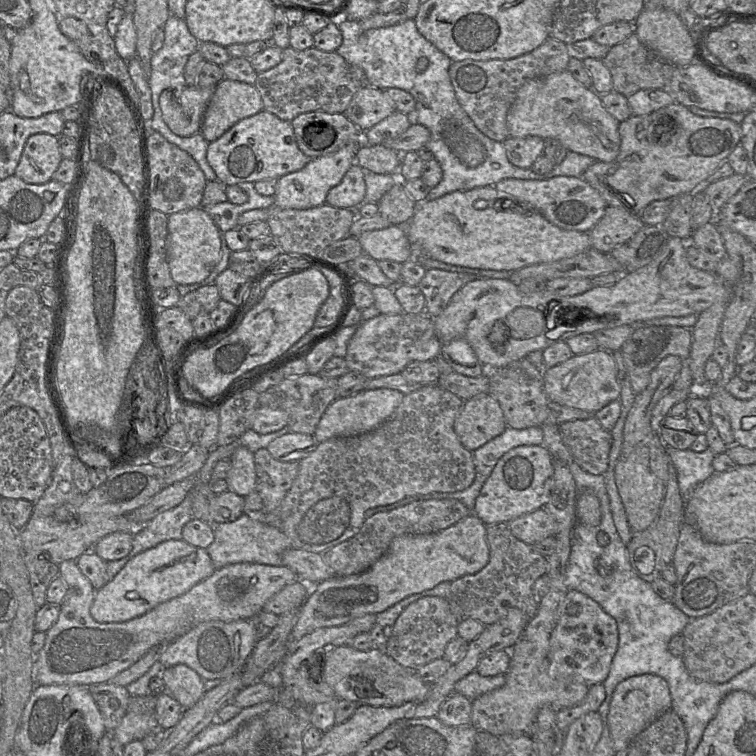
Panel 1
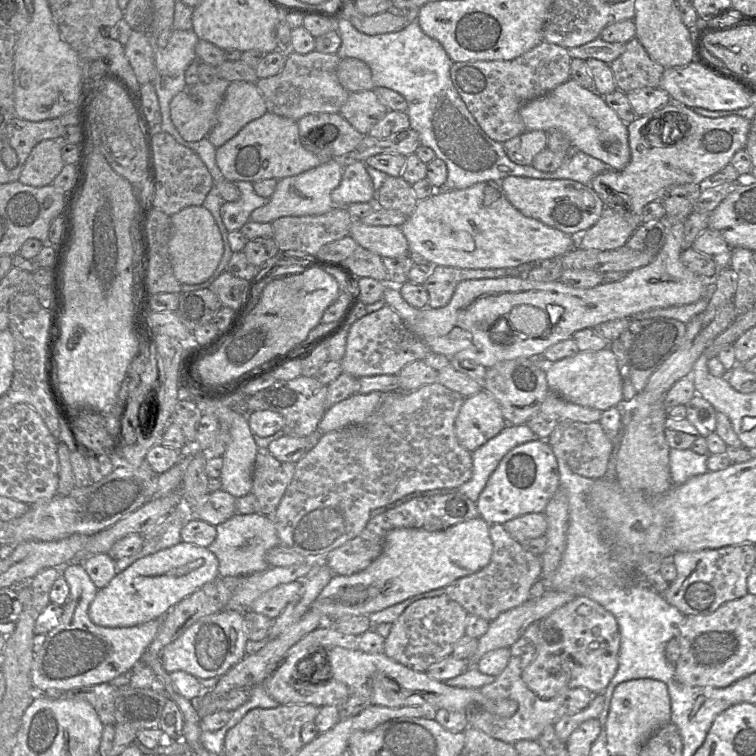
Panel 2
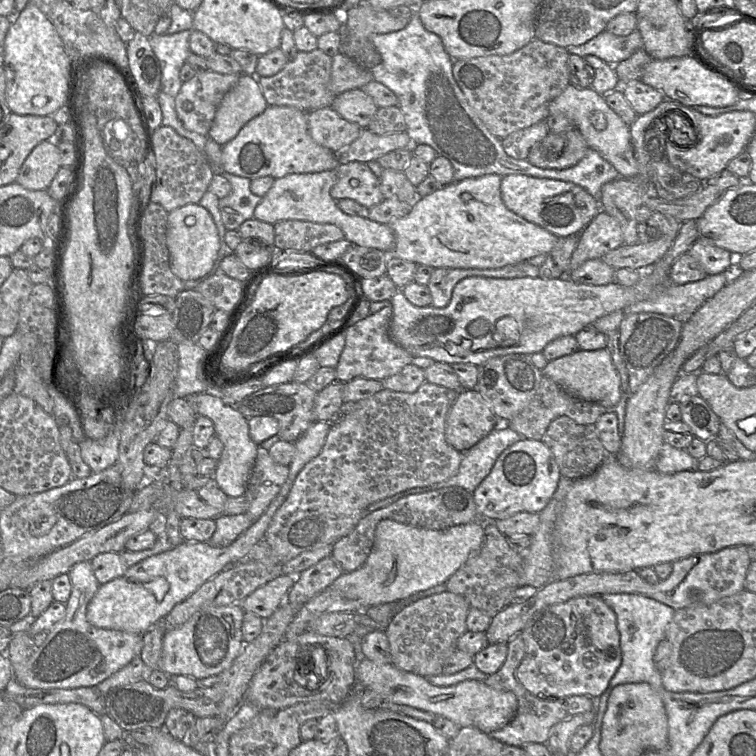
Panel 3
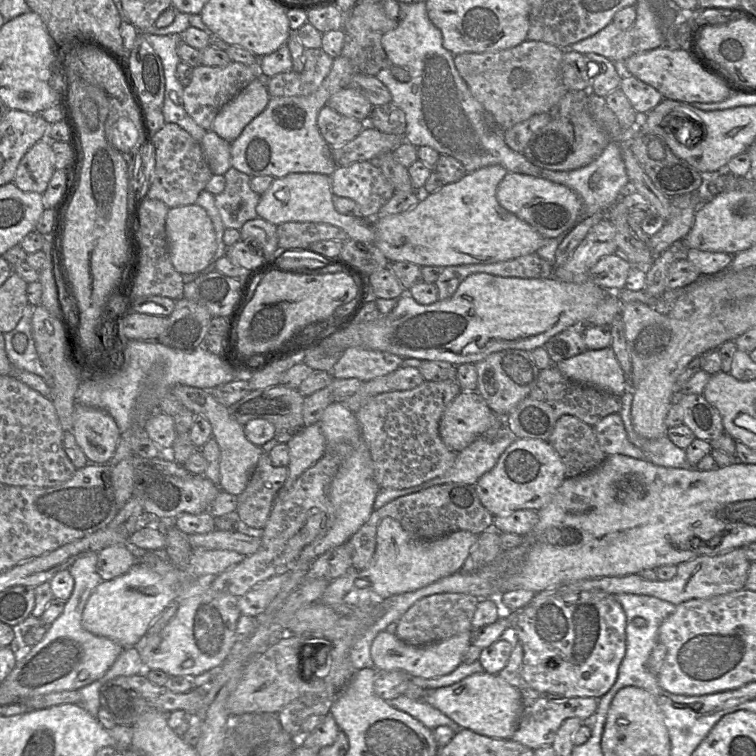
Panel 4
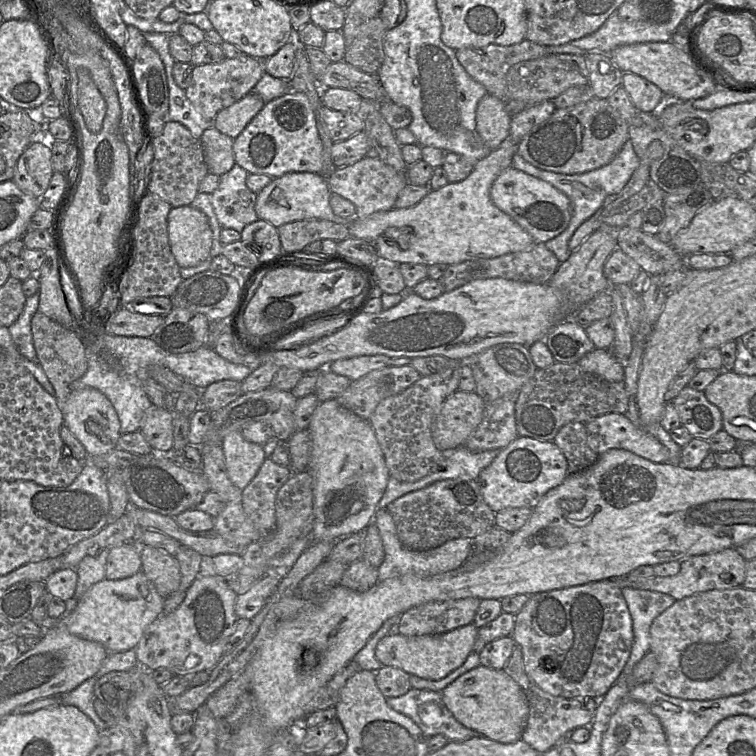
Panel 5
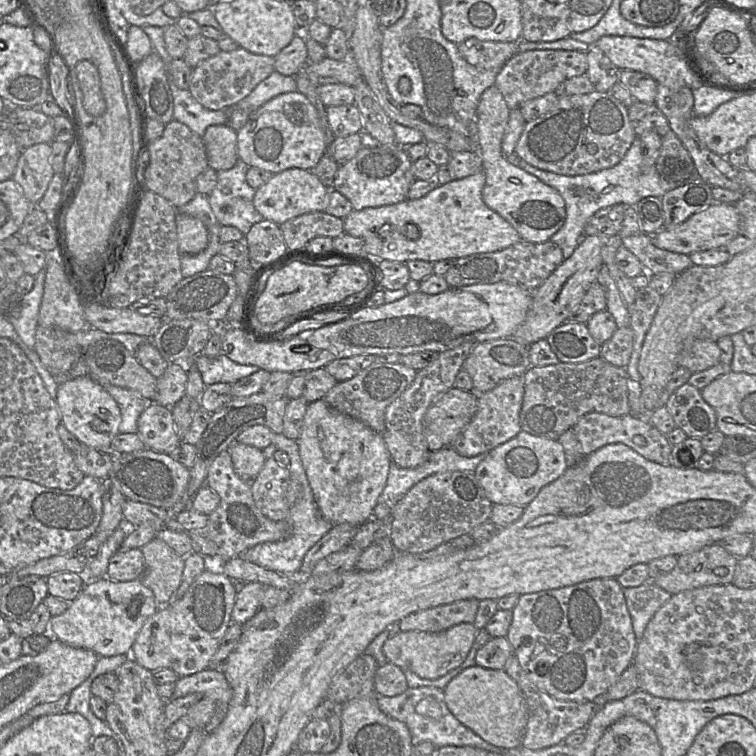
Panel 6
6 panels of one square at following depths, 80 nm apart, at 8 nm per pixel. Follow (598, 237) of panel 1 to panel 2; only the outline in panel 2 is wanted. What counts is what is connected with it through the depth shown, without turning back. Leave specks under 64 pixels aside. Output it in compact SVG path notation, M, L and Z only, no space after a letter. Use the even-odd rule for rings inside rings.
M605 207L599 220L587 231L576 232L578 247L585 250L615 250L626 245L634 227L617 211Z

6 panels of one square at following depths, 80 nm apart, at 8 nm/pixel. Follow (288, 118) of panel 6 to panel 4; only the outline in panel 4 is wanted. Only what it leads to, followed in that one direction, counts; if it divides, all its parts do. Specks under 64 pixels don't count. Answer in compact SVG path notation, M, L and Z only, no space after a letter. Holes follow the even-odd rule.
M340 55L333 59L328 76L312 94L271 97L266 108L230 143L231 167L250 177L272 176L276 179L290 173L320 173L330 176L337 164L332 157L332 148L320 134L317 116L333 94L349 86L356 73L351 62Z

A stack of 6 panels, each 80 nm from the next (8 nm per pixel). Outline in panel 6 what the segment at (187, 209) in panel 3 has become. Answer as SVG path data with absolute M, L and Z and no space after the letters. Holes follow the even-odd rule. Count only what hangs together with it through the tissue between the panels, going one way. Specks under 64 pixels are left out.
M177 212L176 230L180 254L196 255L206 248L209 234L200 219Z

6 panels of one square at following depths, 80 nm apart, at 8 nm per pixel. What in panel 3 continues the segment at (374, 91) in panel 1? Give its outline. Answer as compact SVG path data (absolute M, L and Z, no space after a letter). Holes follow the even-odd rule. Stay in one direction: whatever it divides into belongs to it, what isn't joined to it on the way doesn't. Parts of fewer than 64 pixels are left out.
M352 89L337 95L332 103L334 111L343 119L366 129L378 107L362 89Z

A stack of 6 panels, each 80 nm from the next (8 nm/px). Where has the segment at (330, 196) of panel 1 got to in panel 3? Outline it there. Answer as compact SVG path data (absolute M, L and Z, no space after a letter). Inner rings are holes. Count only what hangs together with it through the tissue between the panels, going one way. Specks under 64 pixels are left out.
M340 163L336 171L337 181L331 189L331 196L336 201L352 199L370 209L384 200L380 178L366 163Z

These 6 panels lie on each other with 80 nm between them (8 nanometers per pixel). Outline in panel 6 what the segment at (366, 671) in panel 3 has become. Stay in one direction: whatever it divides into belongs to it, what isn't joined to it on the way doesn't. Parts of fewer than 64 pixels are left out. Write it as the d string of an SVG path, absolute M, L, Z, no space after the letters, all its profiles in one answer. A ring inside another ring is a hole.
M478 665L468 667L454 677L443 691L451 713L483 740L500 749L522 745L529 709L524 693L505 670L493 670Z

